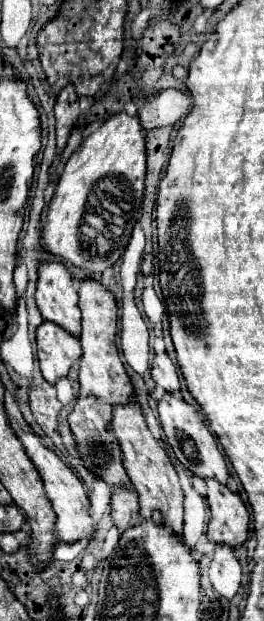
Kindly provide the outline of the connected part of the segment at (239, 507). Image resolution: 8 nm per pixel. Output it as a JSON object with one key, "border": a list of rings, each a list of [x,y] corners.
{"border":[[[206,479],[208,485],[208,541],[224,543],[228,547],[238,547],[248,539],[248,509],[242,499],[234,495],[228,487],[220,485],[216,479]]]}

